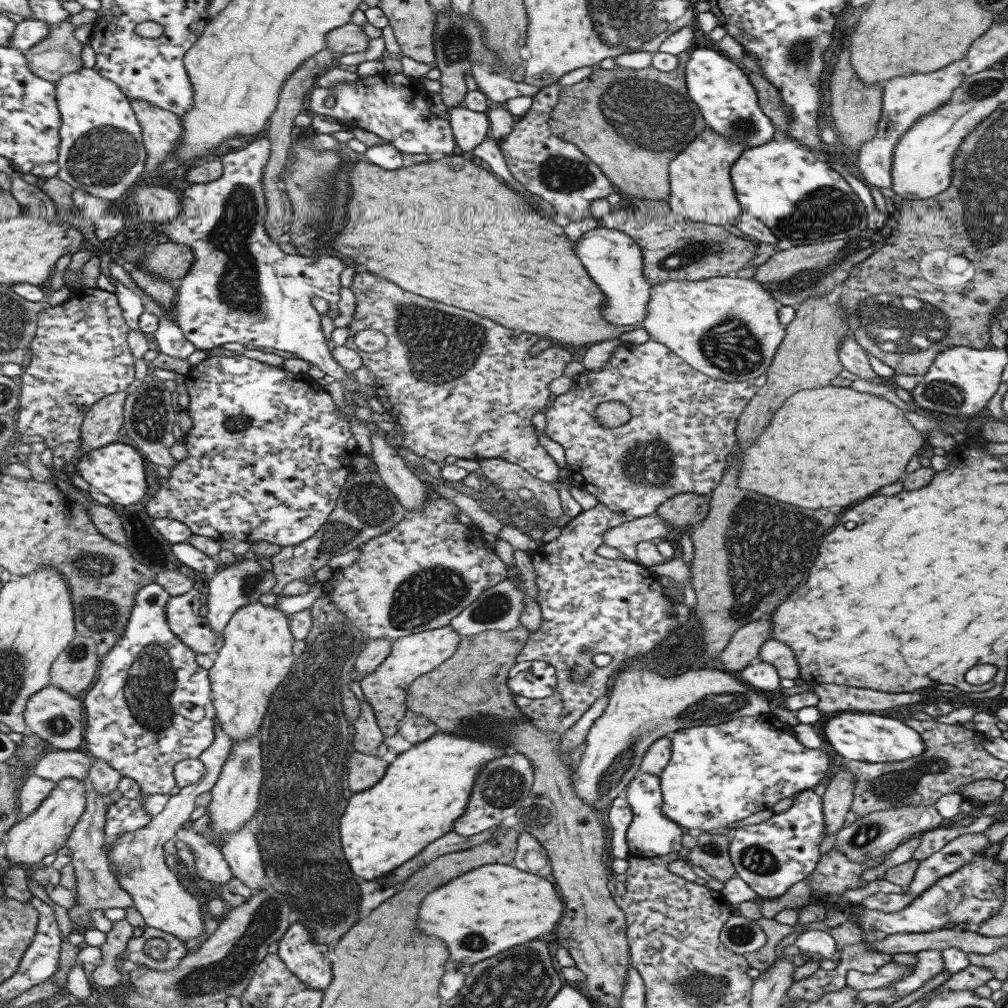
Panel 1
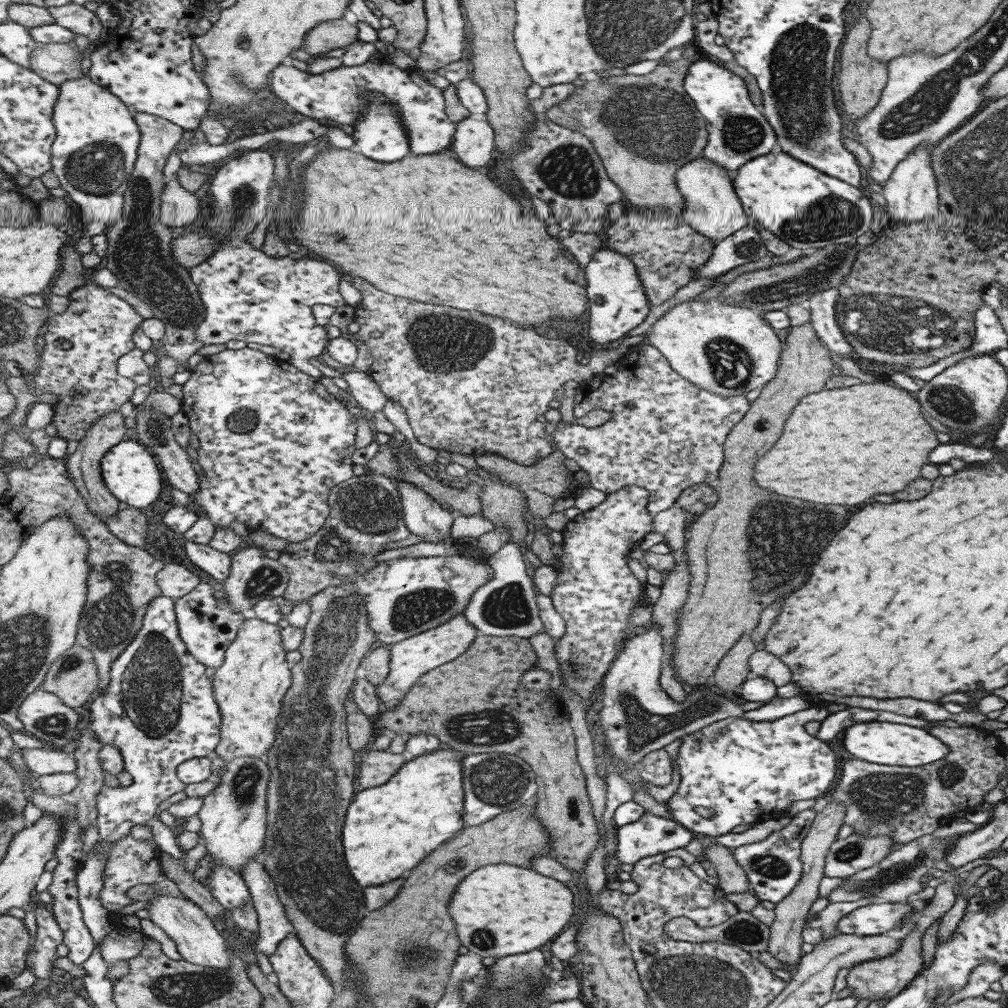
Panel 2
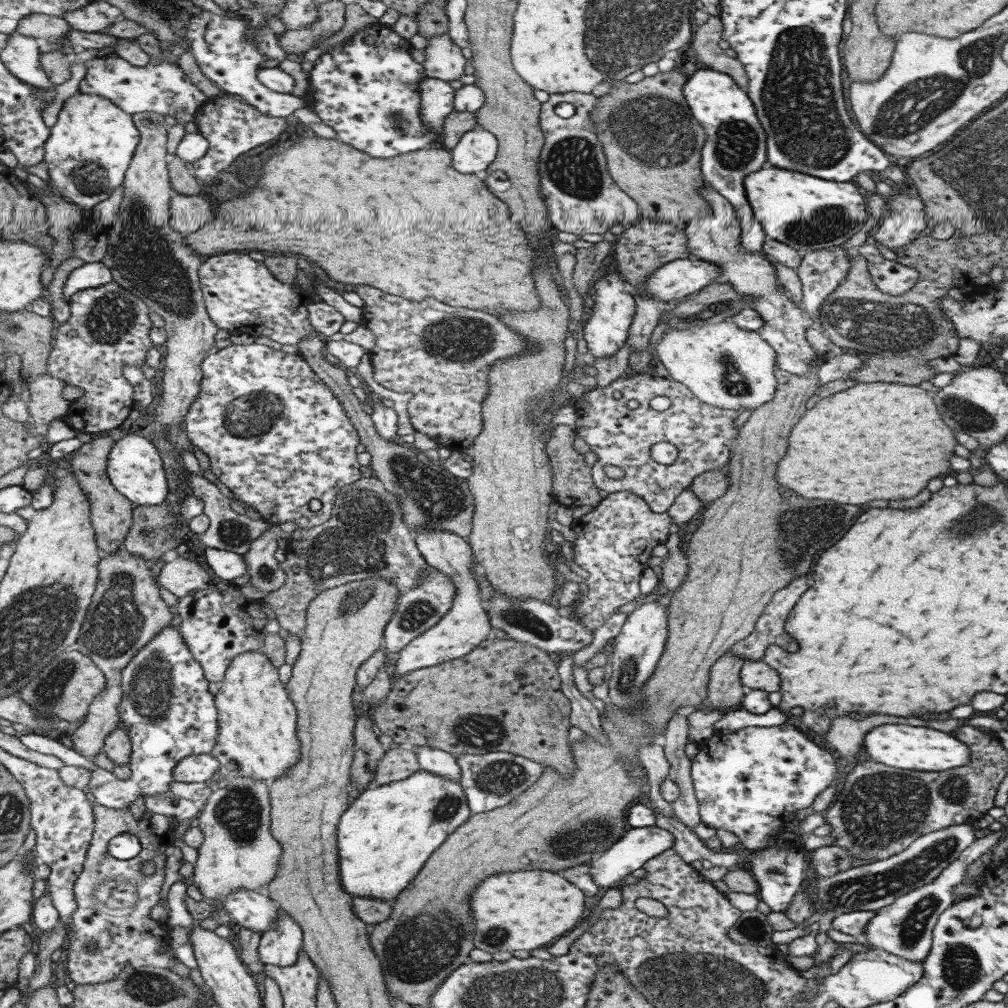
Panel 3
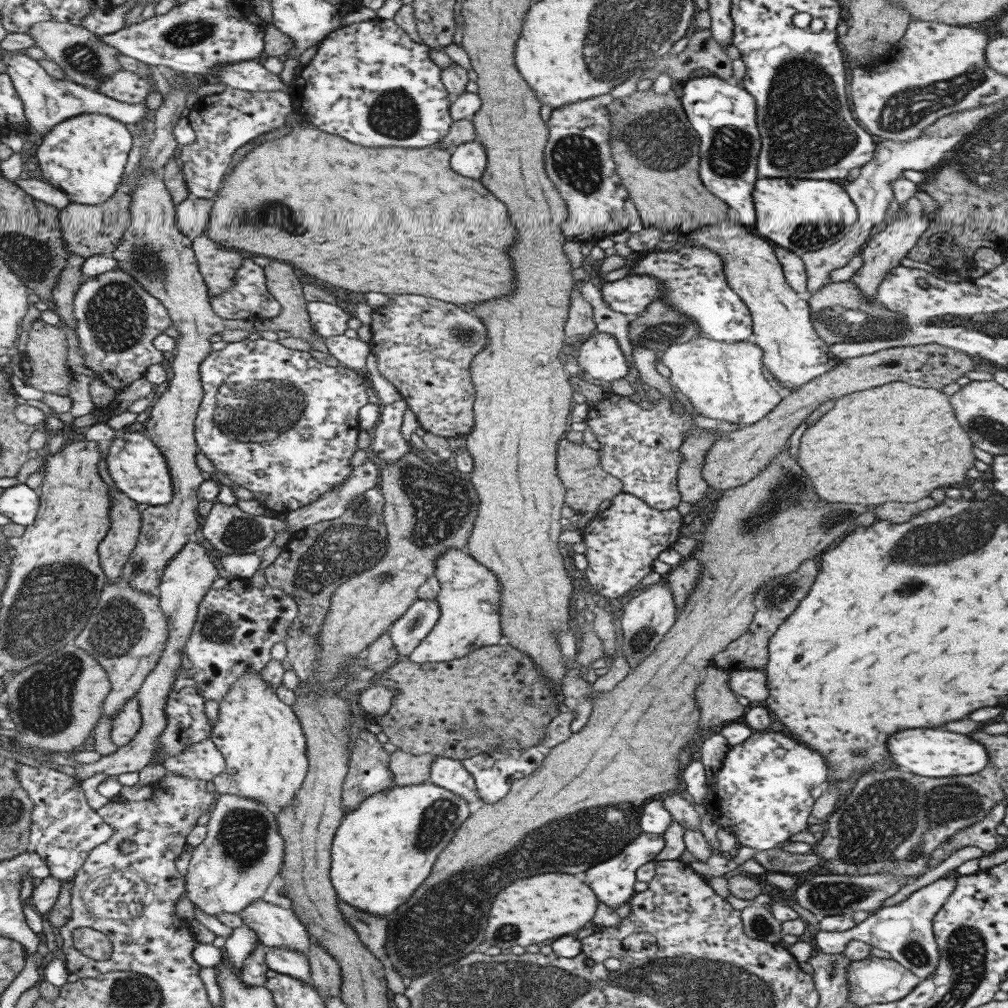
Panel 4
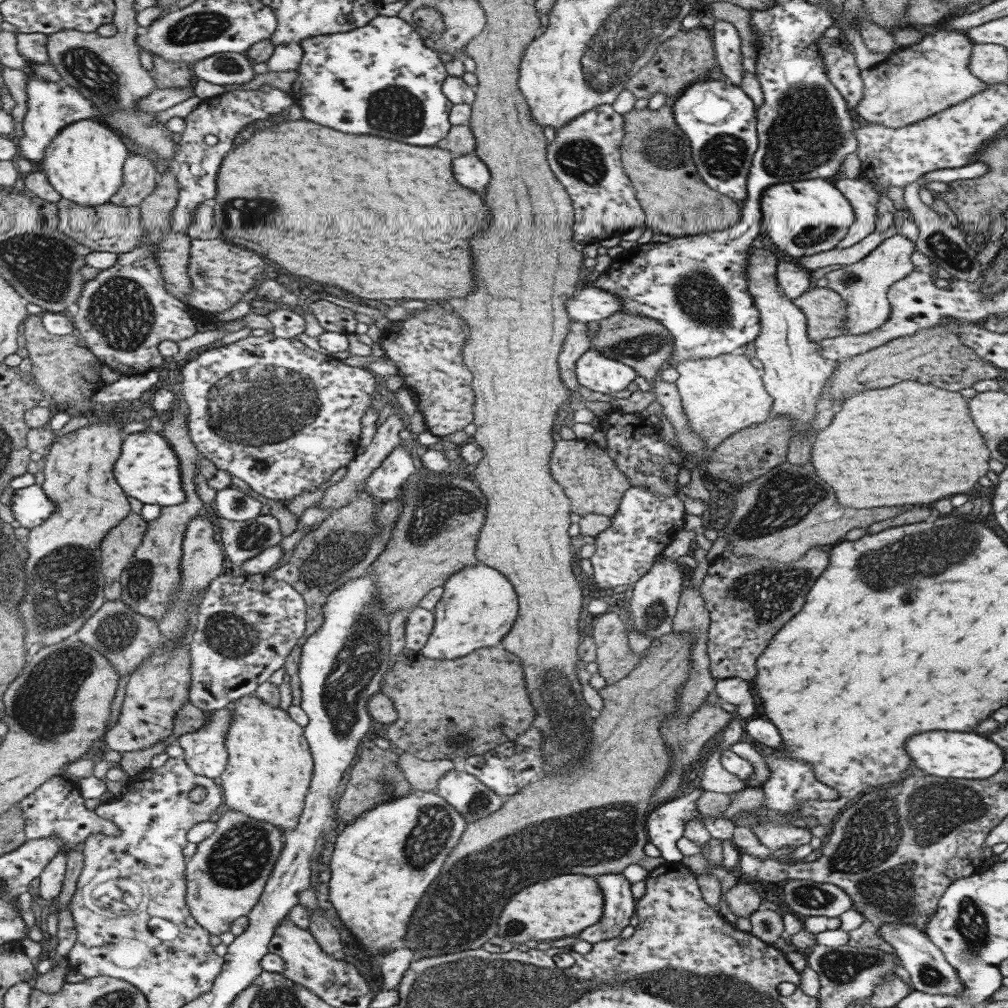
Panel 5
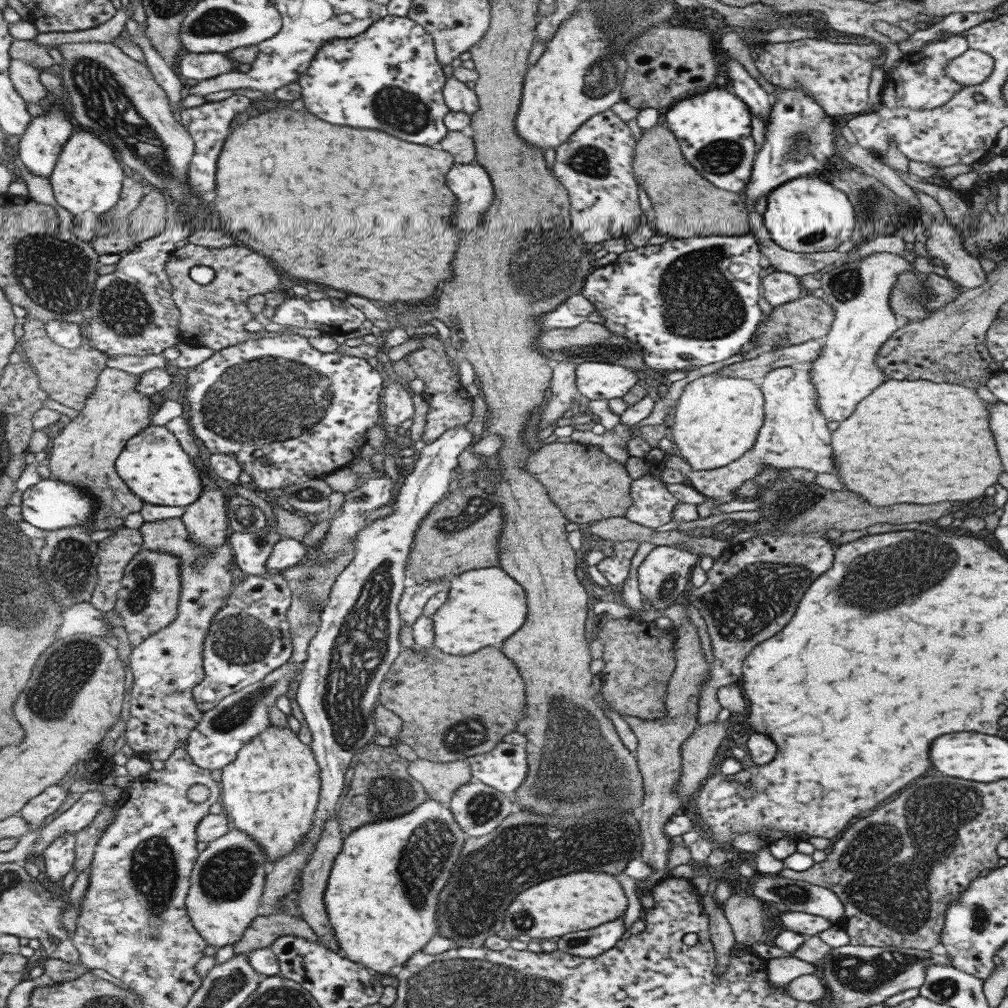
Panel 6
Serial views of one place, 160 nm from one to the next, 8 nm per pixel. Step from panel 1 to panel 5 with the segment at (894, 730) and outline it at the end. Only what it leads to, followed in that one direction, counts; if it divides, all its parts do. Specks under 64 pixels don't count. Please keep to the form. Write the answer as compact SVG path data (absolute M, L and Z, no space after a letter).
M921 732L905 740L903 750L911 758L913 766L925 774L939 778L958 778L981 780L995 774L1003 764L1003 751L987 737L967 732Z

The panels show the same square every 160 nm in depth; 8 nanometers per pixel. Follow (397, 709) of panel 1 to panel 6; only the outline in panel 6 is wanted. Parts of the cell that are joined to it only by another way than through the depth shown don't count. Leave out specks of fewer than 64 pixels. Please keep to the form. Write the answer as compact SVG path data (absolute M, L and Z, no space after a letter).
M498 566L469 570L450 579L446 602L441 608L437 608L430 618L435 632L433 646L445 654L465 656L465 654L477 652L483 646L503 642L507 636L511 636L523 624L525 616L527 616L526 596L519 584L516 584L503 570Z

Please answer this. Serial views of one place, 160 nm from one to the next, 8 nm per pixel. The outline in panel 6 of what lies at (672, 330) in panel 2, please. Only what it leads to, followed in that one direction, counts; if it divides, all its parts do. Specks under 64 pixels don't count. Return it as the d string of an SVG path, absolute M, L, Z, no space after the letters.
M715 371L685 384L672 411L671 436L675 454L679 454L683 461L691 467L691 470L708 471L735 462L754 445L759 427L764 419L764 400L758 381L728 377Z

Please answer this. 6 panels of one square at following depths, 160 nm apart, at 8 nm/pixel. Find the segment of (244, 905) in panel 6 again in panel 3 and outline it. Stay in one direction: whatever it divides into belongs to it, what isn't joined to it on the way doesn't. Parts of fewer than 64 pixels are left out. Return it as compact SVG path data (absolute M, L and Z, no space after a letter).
M261 779L229 782L222 789L215 789L203 805L198 816L199 827L204 832L204 843L197 849L198 859L193 871L193 884L199 888L204 900L218 906L224 898L236 890L259 890L269 886L277 876L283 854L283 847L271 834L270 784Z

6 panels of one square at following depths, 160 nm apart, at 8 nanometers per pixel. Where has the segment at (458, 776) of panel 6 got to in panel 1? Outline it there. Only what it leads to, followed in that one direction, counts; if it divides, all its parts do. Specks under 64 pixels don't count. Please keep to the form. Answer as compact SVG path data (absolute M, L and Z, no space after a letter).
M353 752L348 758L348 788L353 793L358 793L373 787L385 774L388 766L389 763L374 754Z

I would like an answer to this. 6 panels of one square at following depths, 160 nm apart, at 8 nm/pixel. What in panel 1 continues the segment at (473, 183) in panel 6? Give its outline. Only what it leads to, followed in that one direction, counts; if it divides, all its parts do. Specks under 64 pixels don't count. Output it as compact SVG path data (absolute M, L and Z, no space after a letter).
M465 107L447 110L449 127L456 142L456 152L471 157L471 151L489 135L490 125L486 113L478 113Z

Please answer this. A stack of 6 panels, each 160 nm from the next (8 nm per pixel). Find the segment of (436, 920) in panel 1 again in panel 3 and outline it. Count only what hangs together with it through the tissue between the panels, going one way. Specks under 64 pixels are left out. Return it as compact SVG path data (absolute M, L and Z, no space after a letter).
M499 872L487 876L471 894L469 910L475 918L473 948L483 952L513 952L539 948L571 928L578 926L587 914L587 898L579 888L567 884L553 872Z

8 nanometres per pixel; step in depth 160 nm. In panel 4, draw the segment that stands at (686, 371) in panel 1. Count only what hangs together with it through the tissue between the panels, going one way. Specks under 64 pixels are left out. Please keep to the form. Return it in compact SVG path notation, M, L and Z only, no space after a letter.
M603 392L600 400L588 405L586 418L584 419L587 428L590 428L595 440L599 442L597 453L603 472L620 480L623 492L640 498L655 510L676 508L680 502L679 491L676 487L676 470L683 460L683 455L679 452L679 447L686 432L693 424L691 416L686 411L676 413L672 406L674 404L670 401L670 398L663 396L656 400L651 409L644 410L637 403L629 401L626 396Z

